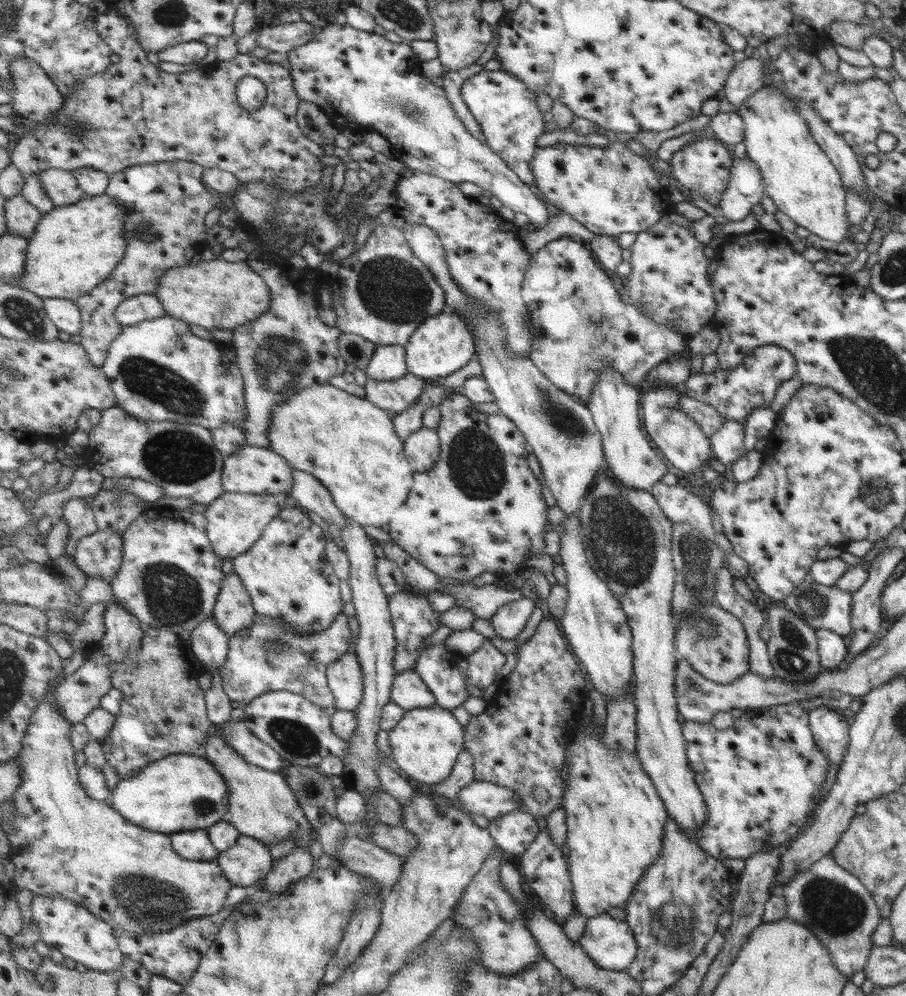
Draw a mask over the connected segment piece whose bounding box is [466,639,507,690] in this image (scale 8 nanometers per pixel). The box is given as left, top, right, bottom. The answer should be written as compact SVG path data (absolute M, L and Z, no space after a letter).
M487 639L485 644L474 654L466 657L468 662L468 676L476 687L483 690L493 682L499 682L497 674L505 666L505 654L501 654L493 642Z

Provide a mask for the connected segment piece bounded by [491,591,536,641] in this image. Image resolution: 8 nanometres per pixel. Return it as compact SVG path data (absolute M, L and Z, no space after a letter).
M530 591L523 599L505 604L491 620L497 636L509 641L515 640L523 632L523 628L527 626L527 620L531 618L535 608L533 594Z

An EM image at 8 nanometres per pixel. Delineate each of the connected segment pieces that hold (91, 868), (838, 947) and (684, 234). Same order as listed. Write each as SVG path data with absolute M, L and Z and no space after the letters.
M63 673L58 674L44 702L29 721L24 748L18 758L22 783L13 796L14 819L4 826L12 846L9 858L16 868L15 884L18 888L27 888L33 895L64 896L88 908L113 928L122 928L129 933L160 933L173 930L195 917L221 916L227 906L227 894L234 884L217 861L182 858L173 848L170 835L133 824L109 801L97 801L83 788L71 739L73 725L56 705L56 688L65 678Z
M827 854L811 864L807 870L798 870L783 888L785 917L808 928L823 945L835 968L846 978L862 970L872 947L872 934L880 923L880 912L872 896L853 875L837 866Z
M666 219L637 234L631 246L631 274L628 287L621 289L622 299L637 305L650 319L659 324L677 324L675 331L688 337L712 318L716 310L713 288L707 278L707 258L701 254L703 244L697 242L694 230Z

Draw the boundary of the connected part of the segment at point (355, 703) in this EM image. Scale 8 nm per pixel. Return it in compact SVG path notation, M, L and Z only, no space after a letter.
M357 652L345 654L328 668L329 688L336 698L337 710L356 711L363 702L364 672Z

